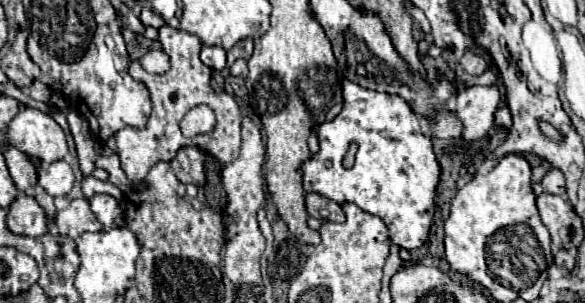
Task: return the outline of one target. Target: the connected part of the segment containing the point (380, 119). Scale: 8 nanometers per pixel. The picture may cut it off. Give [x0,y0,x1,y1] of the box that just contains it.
[301,78,441,250]

